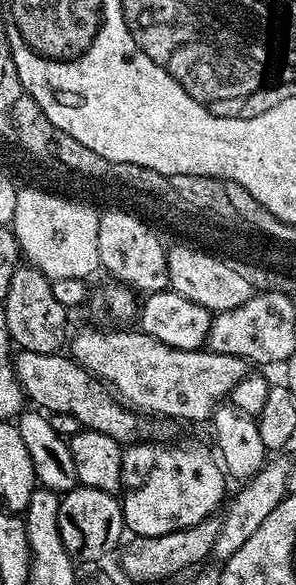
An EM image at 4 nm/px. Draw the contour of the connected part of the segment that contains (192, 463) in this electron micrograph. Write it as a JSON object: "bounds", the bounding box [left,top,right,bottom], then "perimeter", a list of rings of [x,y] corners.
{"bounds":[122,441,228,537],"perimeter":[[[141,441],[127,444],[122,454],[122,524],[131,534],[159,537],[172,531],[191,529],[196,523],[219,512],[218,504],[226,493],[228,477],[209,444],[182,441],[179,445],[149,445]]]}

